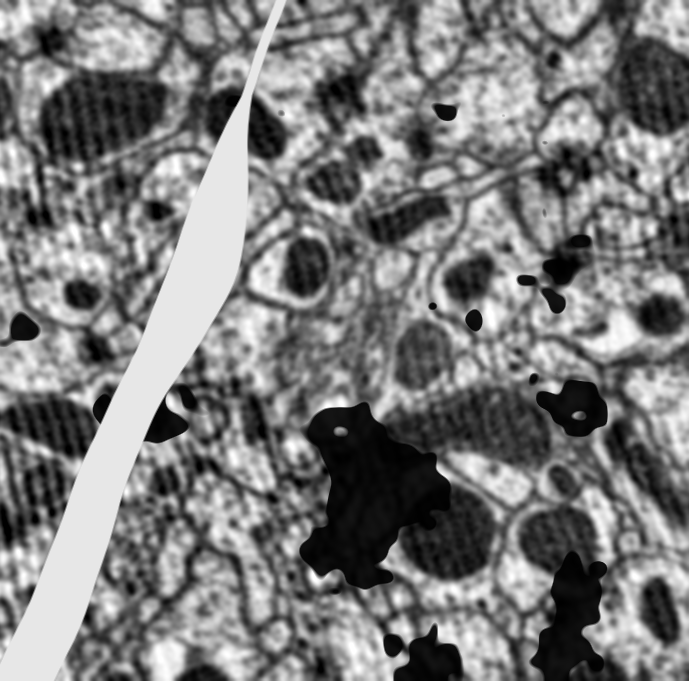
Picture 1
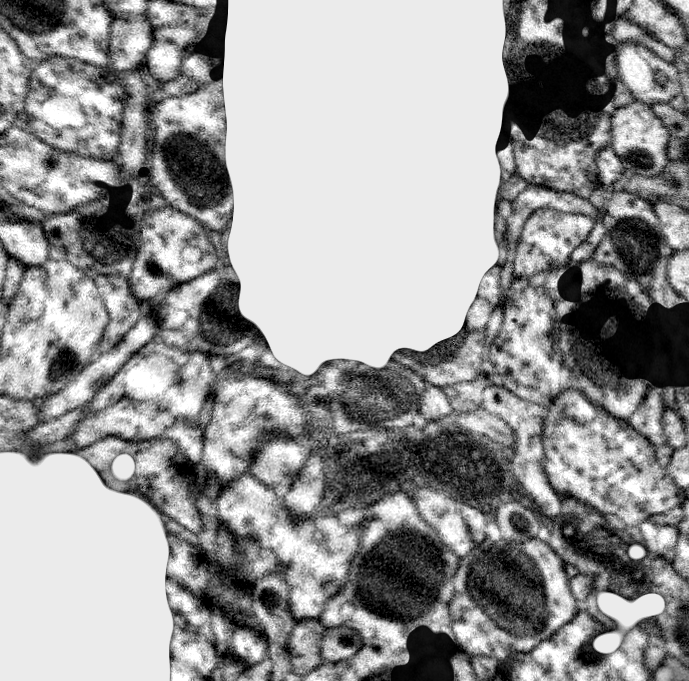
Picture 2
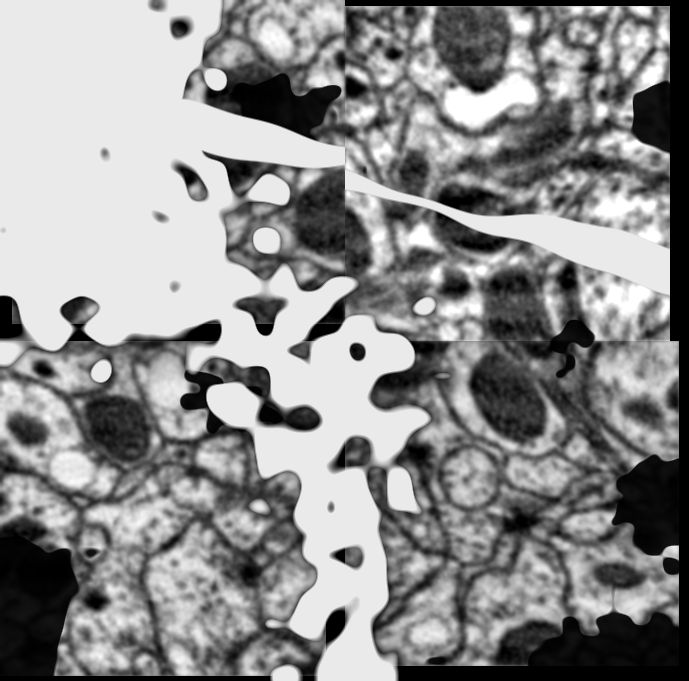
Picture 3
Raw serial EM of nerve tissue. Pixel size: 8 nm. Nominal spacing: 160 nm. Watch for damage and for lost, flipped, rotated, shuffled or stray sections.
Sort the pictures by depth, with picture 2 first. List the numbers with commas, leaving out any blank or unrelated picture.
2, 1, 3

